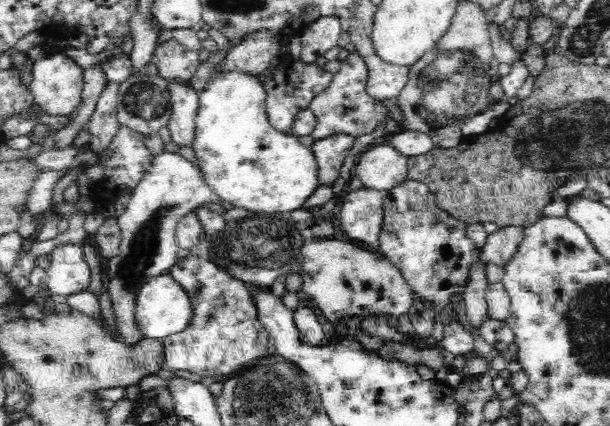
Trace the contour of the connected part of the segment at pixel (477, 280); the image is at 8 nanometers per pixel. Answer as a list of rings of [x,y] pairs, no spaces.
[[[482,259],[472,266],[472,272],[468,278],[468,286],[463,295],[464,307],[468,321],[479,330],[479,326],[489,317],[486,302],[486,289],[488,288],[488,277],[486,277],[487,262]]]

